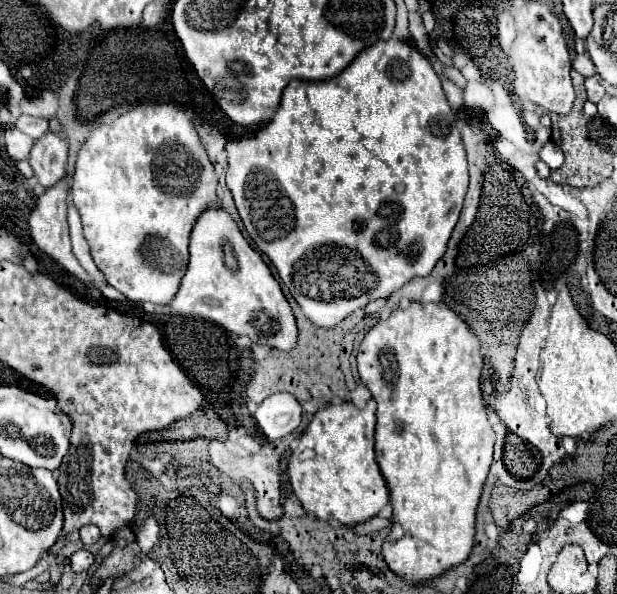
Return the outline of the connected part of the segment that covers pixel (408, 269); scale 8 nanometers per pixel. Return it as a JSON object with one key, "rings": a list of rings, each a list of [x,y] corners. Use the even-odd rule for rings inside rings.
{"rings":[[[393,39],[379,41],[377,45],[371,45],[369,49],[361,51],[353,59],[349,69],[345,69],[333,79],[335,81],[315,81],[315,83],[291,81],[283,91],[281,105],[275,117],[263,131],[259,131],[251,139],[239,139],[227,143],[227,155],[229,155],[227,187],[235,199],[241,221],[253,243],[259,247],[259,251],[263,251],[269,257],[269,261],[275,265],[279,277],[283,279],[285,287],[303,309],[305,317],[319,327],[333,327],[341,319],[351,315],[355,309],[365,307],[369,301],[379,297],[389,297],[409,279],[417,275],[421,277],[429,275],[435,263],[445,253],[447,241],[459,219],[463,197],[469,185],[467,155],[461,135],[455,127],[455,113],[443,95],[437,73],[419,51],[415,51],[403,41],[393,41]]]}

